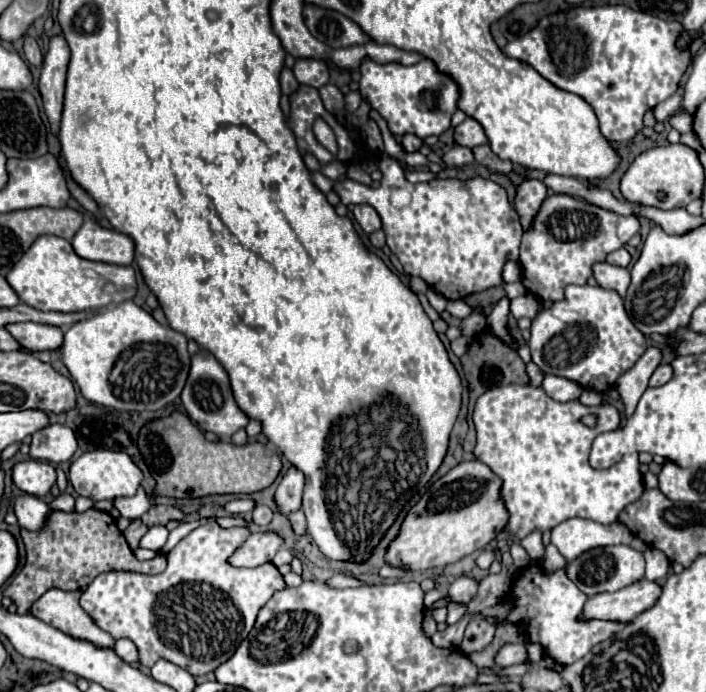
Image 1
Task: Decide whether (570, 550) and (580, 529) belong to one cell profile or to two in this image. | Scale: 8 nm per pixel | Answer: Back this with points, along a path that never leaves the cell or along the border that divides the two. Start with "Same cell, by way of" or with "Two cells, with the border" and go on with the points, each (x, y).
Same cell, by way of (578, 542)

